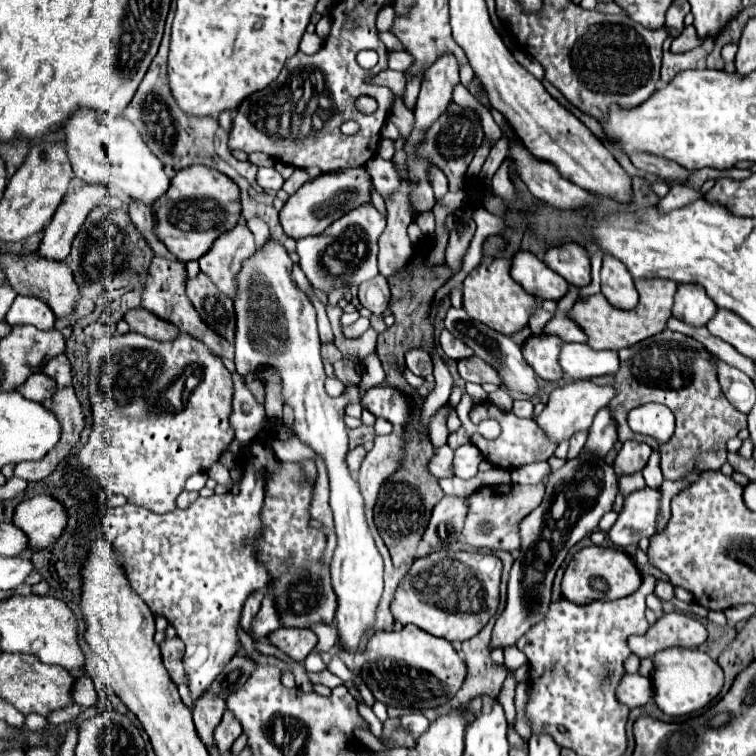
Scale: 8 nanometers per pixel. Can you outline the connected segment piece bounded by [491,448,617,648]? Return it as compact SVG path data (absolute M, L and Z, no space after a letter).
M583 448L575 460L567 460L561 470L549 474L543 502L529 514L521 530L521 556L513 562L507 582L507 606L493 628L491 648L515 644L533 624L545 618L551 602L551 586L557 568L567 558L569 550L587 534L591 534L605 512L613 508L617 496L617 474L613 466L597 454L587 454Z

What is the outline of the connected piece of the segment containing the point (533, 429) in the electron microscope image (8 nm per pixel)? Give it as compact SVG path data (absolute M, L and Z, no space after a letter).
M483 402L479 404L473 412L471 412L471 420L473 424L479 424L481 420L487 420L487 418L493 418L499 422L501 426L501 434L499 438L495 440L485 440L481 434L473 434L471 436L471 444L475 444L481 454L485 456L485 460L489 460L493 466L499 466L499 468L519 468L523 464L529 464L529 462L539 462L539 460L549 460L553 456L553 452L557 450L557 444L551 442L543 430L537 426L535 420L527 420L527 418L517 418L513 412L507 412L503 414L497 406L493 406L491 402Z

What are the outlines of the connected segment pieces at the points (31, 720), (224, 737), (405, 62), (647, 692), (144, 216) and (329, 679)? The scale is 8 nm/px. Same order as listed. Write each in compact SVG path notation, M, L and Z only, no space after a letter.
M29 714L25 726L27 726L29 730L47 730L49 722L47 722L47 718L41 716L41 714Z
M225 710L221 724L215 728L215 742L217 742L219 752L225 754L225 752L233 746L235 738L237 738L241 732L243 732L243 730L241 730L241 722L235 720L235 716L233 716L229 710Z
M389 52L389 68L405 72L411 66L413 66L413 56L409 56L407 52Z
M625 674L617 686L617 700L629 708L645 706L651 700L651 680L641 674Z
M131 200L129 202L129 216L131 216L133 224L137 226L137 230L145 238L151 238L153 236L153 214L151 214L151 208L147 204L137 202L137 200Z
M327 669L320 673L307 672L307 675L310 682L316 684L323 684L324 686L327 686L330 689L333 689L343 684L343 681L339 677L332 674Z

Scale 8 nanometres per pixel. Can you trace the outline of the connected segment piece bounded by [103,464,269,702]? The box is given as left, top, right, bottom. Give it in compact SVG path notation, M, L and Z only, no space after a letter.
M247 464L239 494L223 494L197 498L187 510L173 510L167 514L153 514L141 506L125 504L121 508L111 508L103 518L103 530L115 550L123 556L125 574L133 590L143 598L151 612L163 614L171 626L175 626L177 636L185 642L183 668L187 674L187 686L193 702L211 688L211 682L221 674L225 664L235 656L239 648L239 638L235 626L241 620L241 608L247 596L255 590L263 590L269 584L269 574L265 566L257 562L253 542L261 536L261 500L263 500L261 474Z

